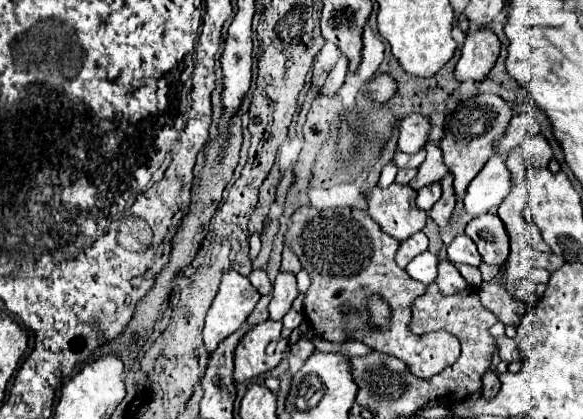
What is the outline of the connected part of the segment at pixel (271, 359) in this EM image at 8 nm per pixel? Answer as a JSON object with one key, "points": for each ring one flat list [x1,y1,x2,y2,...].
{"points":[[265,320,253,326,235,348,235,380,245,382,253,376,273,370,287,348,287,340,281,338,281,322]]}

